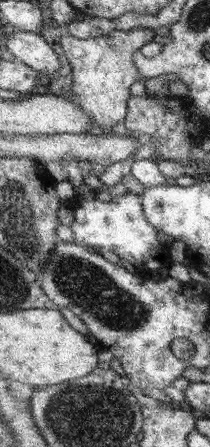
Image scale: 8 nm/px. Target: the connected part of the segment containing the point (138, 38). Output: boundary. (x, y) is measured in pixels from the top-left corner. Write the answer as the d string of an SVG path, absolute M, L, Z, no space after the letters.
M114 30L107 36L95 38L76 39L67 33L62 34L60 44L71 65L73 74L73 91L75 99L84 111L88 112L94 126L103 130L104 135L114 135L112 127L117 123L125 123L129 111L130 87L136 81L143 81L146 95L161 99L170 112L178 112L184 108L185 103L180 97L170 94L168 80L147 78L142 75L135 62L135 53L146 43L154 41L152 31L120 31Z

